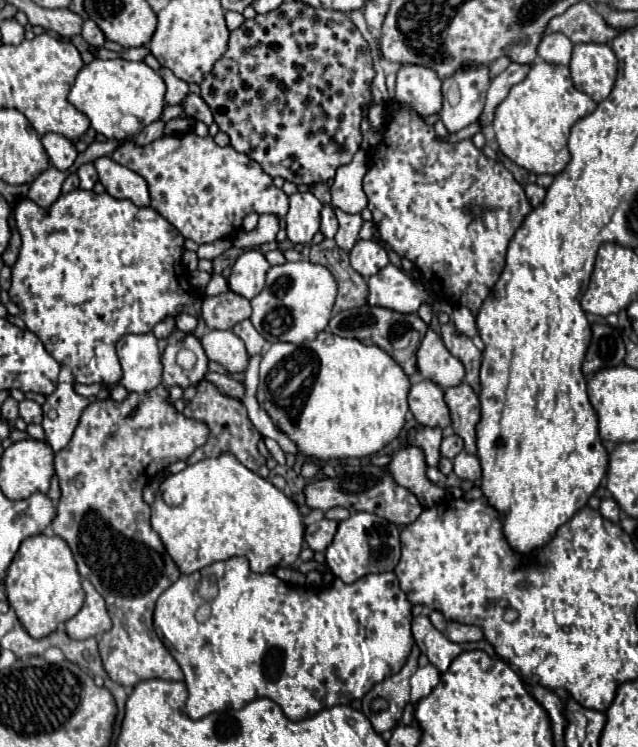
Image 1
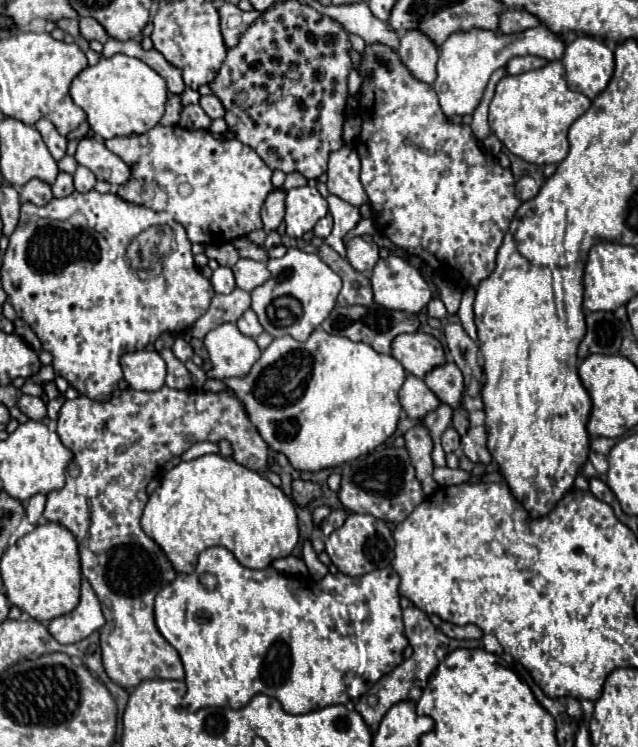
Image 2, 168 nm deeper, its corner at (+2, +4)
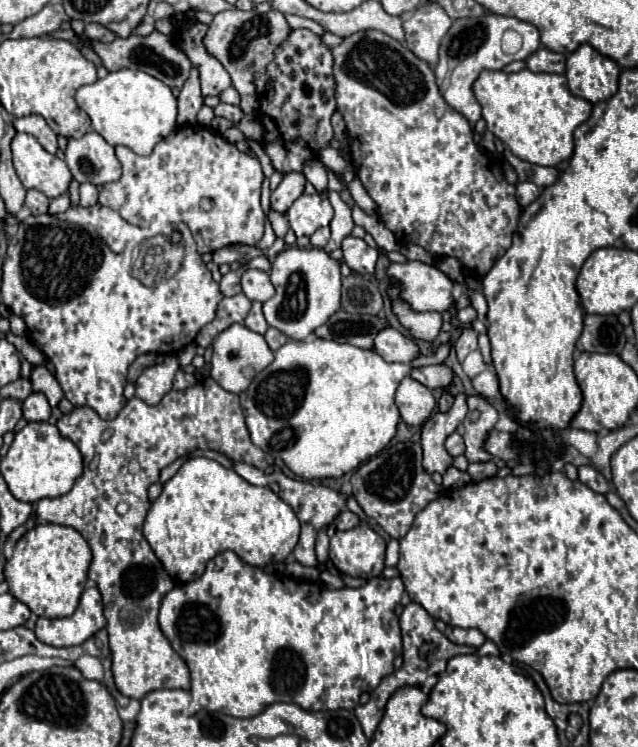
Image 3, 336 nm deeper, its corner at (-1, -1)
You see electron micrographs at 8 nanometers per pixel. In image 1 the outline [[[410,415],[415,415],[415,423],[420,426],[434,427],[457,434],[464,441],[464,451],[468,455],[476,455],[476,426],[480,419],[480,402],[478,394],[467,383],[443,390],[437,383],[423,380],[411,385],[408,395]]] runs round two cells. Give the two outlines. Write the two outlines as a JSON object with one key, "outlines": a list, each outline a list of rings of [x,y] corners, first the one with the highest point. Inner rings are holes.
{"outlines":[[[[430,380],[411,385],[408,395],[410,415],[415,415],[415,423],[447,431],[452,424],[449,406],[445,404],[443,388]]],[[[467,383],[448,387],[444,393],[451,413],[451,433],[461,437],[468,455],[476,455],[476,426],[481,416],[478,394]]]]}

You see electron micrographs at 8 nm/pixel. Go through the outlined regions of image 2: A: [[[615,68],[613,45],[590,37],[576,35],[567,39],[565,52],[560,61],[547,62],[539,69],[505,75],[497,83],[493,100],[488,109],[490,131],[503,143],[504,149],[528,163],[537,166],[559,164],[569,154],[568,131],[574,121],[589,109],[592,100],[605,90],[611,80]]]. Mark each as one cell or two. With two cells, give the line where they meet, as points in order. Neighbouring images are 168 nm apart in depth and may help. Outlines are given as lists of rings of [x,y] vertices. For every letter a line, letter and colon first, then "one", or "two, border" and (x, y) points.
A: two, border (560, 59), (564, 69), (566, 84), (572, 90), (582, 92), (591, 100)

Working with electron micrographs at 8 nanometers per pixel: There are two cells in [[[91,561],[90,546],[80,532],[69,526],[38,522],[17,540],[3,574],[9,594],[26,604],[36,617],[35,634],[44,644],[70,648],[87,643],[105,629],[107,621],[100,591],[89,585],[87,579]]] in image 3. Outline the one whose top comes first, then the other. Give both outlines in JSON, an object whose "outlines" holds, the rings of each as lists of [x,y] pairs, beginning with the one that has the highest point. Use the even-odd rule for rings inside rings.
{"outlines":[[[[38,522],[17,540],[14,554],[3,574],[9,594],[26,604],[36,618],[61,619],[76,611],[89,582],[87,574],[92,552],[80,532],[69,526]]],[[[88,585],[80,603],[71,616],[61,619],[36,618],[35,634],[38,640],[58,648],[70,648],[87,643],[94,634],[105,629],[106,617],[100,591]]]]}

